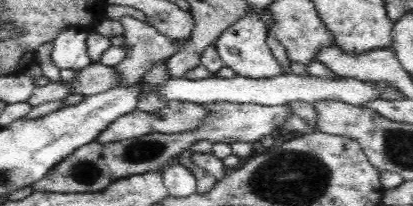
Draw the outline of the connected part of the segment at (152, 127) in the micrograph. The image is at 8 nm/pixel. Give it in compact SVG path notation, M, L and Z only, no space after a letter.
M180 100L167 101L167 104L165 104L159 112L143 112L135 108L133 112L123 114L123 116L117 118L115 122L111 122L111 124L97 136L97 142L102 144L120 142L151 133L181 134L181 132L191 132L191 130L195 130L197 126L201 126L201 122L203 122L205 116L207 116L205 105L197 104L196 102L181 102Z

